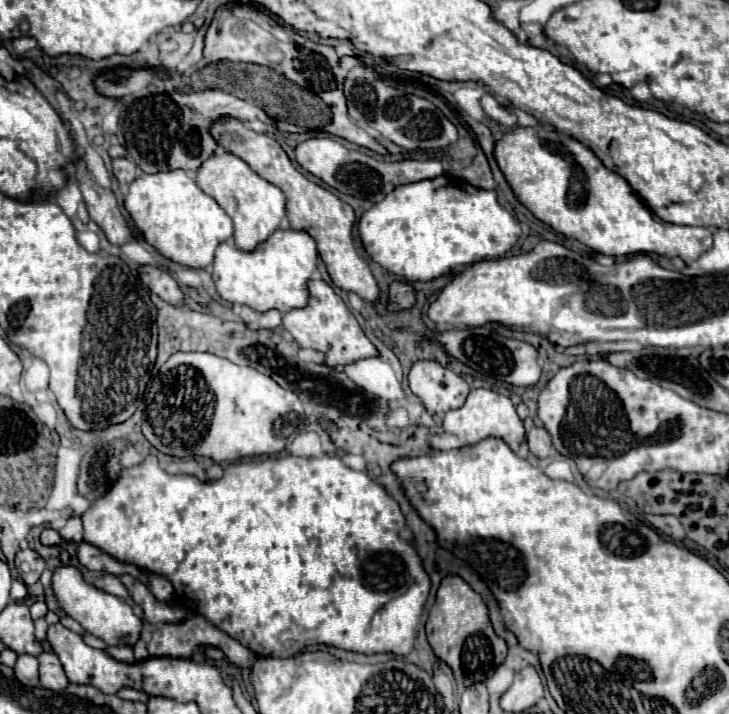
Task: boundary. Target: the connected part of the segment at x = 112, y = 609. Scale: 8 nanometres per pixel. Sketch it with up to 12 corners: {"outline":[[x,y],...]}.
{"outline":[[56,567],[62,611],[108,645],[134,645],[142,621],[116,595]]}

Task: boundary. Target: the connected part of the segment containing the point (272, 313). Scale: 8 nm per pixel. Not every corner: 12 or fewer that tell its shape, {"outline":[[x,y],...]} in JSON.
{"outline":[[242,307],[240,317],[252,329],[272,329],[282,323],[278,309]]}

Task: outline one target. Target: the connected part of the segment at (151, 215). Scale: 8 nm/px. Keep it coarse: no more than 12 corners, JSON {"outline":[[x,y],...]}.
{"outline":[[184,169],[142,173],[124,207],[150,245],[194,269],[232,219]]}

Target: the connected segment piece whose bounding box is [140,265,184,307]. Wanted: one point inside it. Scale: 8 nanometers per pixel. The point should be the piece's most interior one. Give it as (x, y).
(159, 281)

